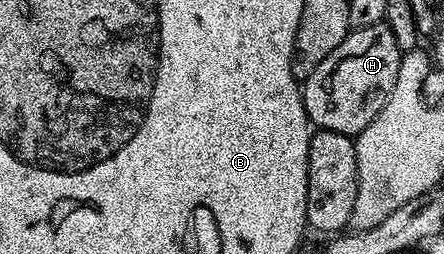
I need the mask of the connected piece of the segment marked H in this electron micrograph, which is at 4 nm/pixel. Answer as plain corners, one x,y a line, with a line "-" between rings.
385,22
371,24
371,28
350,29
343,44
304,79
301,99
305,101
310,123
319,130
350,136
361,134
379,116
383,104
387,104
399,76
401,55
395,36

